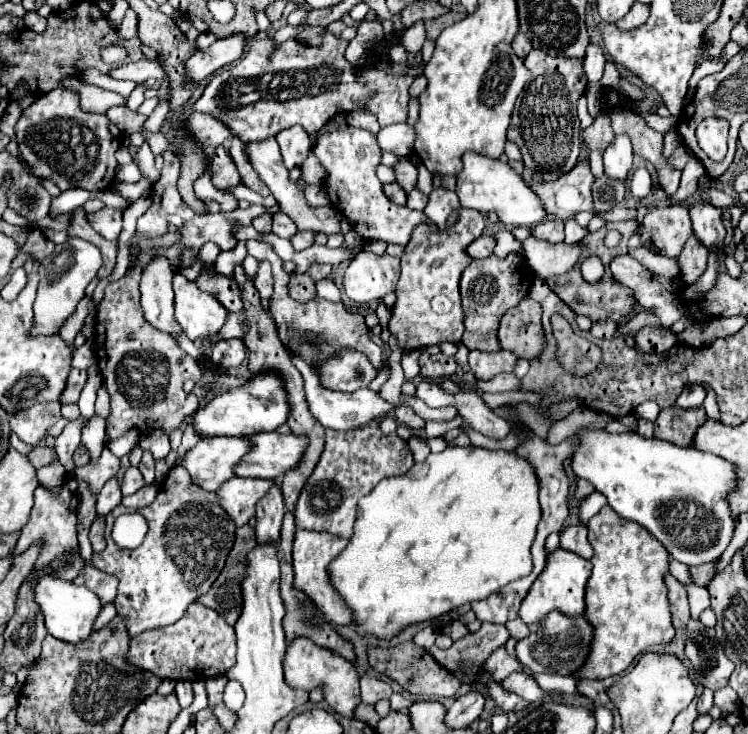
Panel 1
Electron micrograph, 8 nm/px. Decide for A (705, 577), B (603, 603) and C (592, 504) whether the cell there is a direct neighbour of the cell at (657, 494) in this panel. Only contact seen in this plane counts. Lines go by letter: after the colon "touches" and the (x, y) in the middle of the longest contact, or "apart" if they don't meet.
A: touches (704, 563)
B: touches (641, 526)
C: touches (603, 495)

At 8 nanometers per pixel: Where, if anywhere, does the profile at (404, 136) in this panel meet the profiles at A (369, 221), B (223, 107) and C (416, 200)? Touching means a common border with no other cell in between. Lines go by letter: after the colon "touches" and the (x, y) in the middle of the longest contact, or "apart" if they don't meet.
A: touches (378, 144)
B: touches (393, 123)
C: apart

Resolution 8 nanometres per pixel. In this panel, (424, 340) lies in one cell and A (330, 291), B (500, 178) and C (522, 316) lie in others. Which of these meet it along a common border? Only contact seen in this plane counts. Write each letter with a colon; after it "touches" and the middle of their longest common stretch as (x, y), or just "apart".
A: apart
B: touches (474, 209)
C: apart

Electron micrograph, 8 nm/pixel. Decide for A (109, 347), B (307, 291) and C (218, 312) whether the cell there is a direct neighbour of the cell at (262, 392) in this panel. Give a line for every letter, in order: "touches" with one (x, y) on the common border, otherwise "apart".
A: touches (194, 413)
B: apart
C: apart

